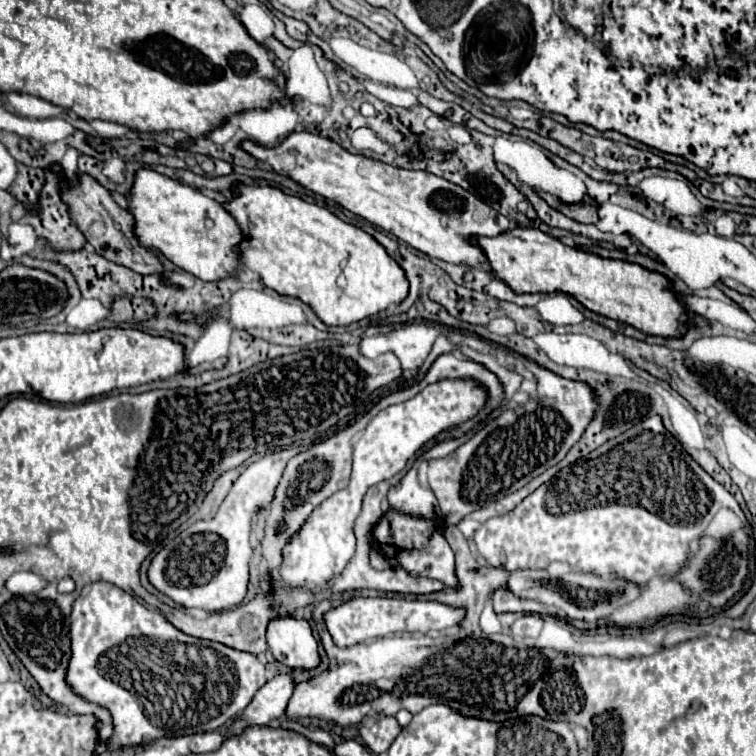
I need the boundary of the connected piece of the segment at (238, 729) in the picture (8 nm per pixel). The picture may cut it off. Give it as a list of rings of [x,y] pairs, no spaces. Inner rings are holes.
[[[291,672],[275,676],[255,694],[251,704],[245,708],[245,714],[231,726],[229,734],[241,734],[243,728],[249,724],[271,724],[273,720],[283,718],[291,694],[293,694]]]

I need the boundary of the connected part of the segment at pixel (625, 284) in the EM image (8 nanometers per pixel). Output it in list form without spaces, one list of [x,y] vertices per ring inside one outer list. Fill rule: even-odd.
[[[513,228],[493,238],[471,238],[471,244],[483,250],[493,276],[509,284],[515,294],[563,292],[573,296],[587,310],[631,324],[645,334],[681,336],[685,332],[685,322],[681,322],[681,316],[687,310],[677,300],[669,280],[661,274],[641,268],[639,264],[605,260],[595,254],[565,246],[557,238],[543,234],[537,228]]]

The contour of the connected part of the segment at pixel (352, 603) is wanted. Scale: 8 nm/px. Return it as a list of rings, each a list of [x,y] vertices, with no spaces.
[[[351,598],[337,608],[325,612],[325,626],[339,648],[347,648],[371,638],[383,638],[395,632],[421,632],[445,630],[457,626],[461,610],[425,600],[403,600],[403,598]]]

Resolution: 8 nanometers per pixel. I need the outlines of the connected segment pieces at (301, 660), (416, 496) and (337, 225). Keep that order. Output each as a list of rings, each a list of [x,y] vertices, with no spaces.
[[[281,618],[267,628],[267,644],[273,658],[291,672],[305,672],[319,668],[319,646],[305,620]]]
[[[413,464],[413,468],[403,476],[403,480],[389,490],[387,502],[405,514],[441,518],[441,510],[437,506],[435,494],[419,484],[417,464]]]
[[[239,186],[225,210],[239,222],[249,240],[241,244],[243,266],[259,272],[261,282],[267,288],[291,298],[299,298],[313,308],[317,318],[327,326],[351,326],[363,318],[375,316],[387,310],[389,304],[399,304],[409,294],[409,282],[405,270],[383,250],[379,242],[361,228],[339,220],[327,208],[307,204],[297,196],[283,194],[269,186]]]

